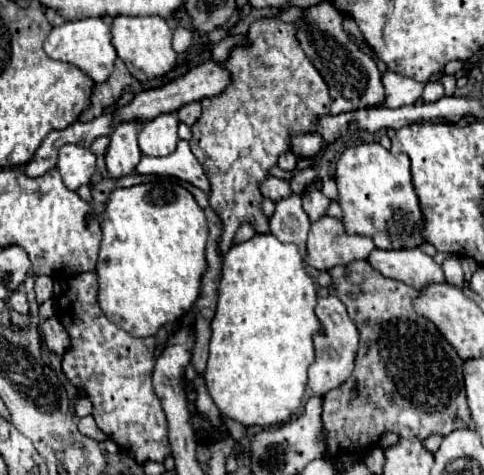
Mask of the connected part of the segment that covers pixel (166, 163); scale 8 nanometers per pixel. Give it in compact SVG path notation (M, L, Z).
M180 141L176 151L168 157L148 157L144 155L136 165L136 173L140 175L162 175L162 177L176 177L182 181L192 183L194 187L208 193L210 185L202 165L190 151L188 141Z

